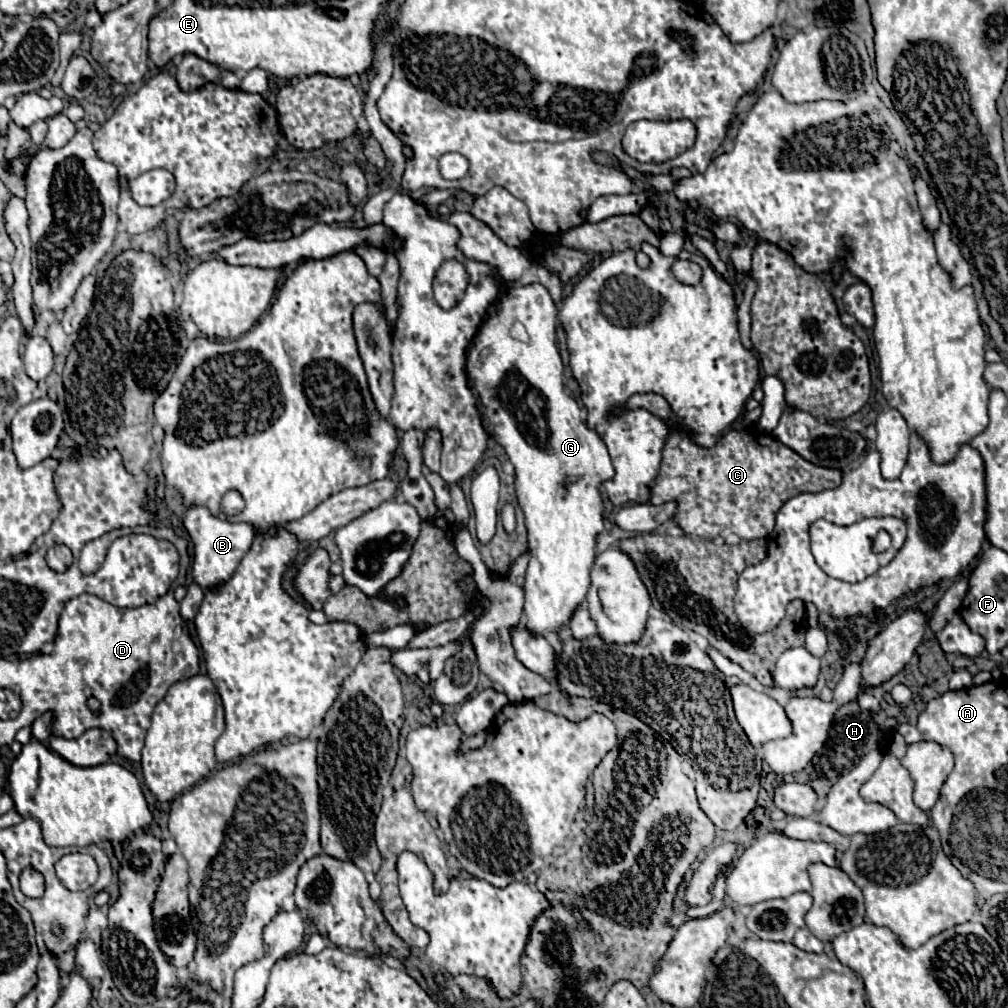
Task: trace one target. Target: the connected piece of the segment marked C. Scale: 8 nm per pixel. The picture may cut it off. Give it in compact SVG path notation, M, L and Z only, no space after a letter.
M676 426L664 444L664 456L652 504L676 502L674 522L688 536L718 538L736 534L744 540L766 538L774 530L774 516L782 502L802 492L822 492L842 482L842 472L822 468L778 442L770 434L752 436L746 430L726 432L716 446L698 446L692 434Z

